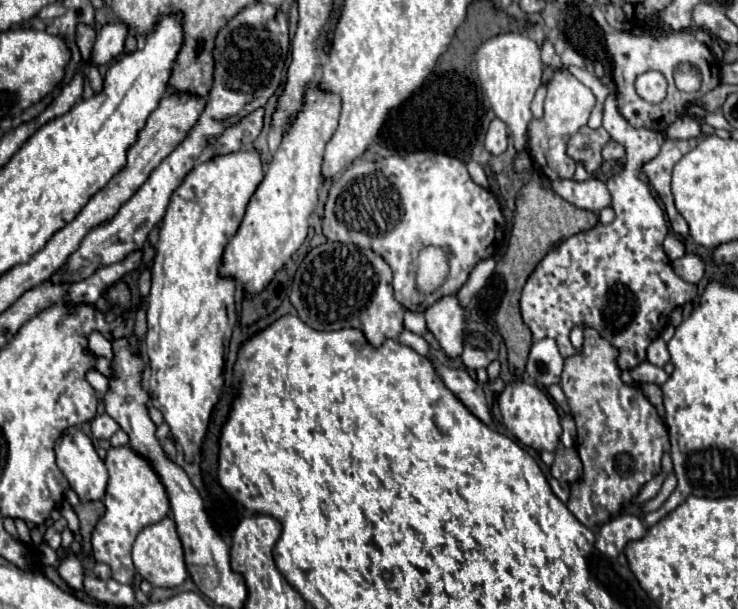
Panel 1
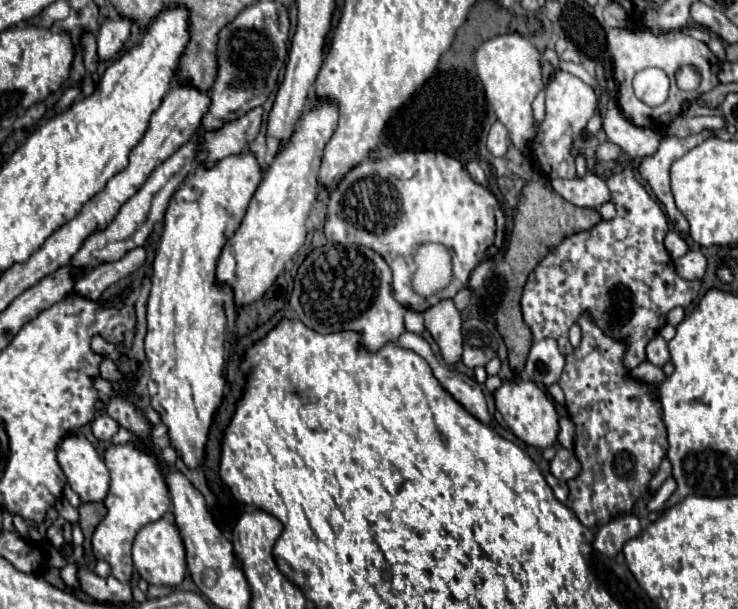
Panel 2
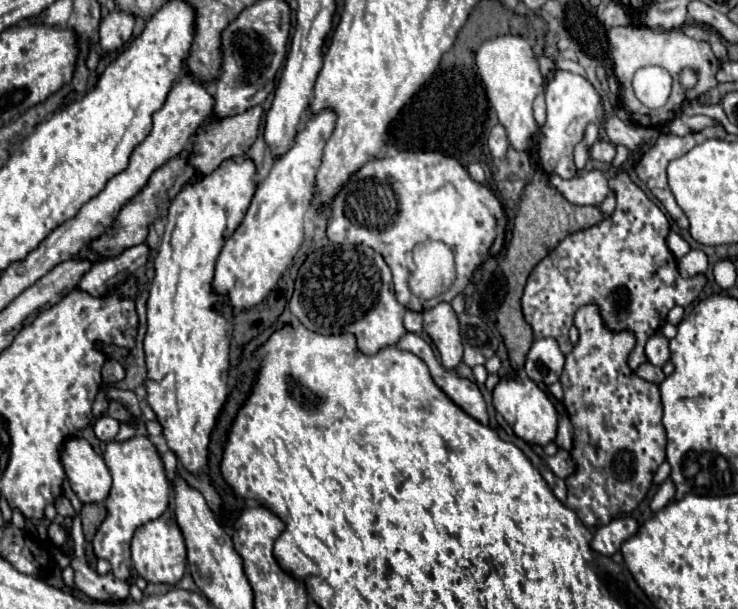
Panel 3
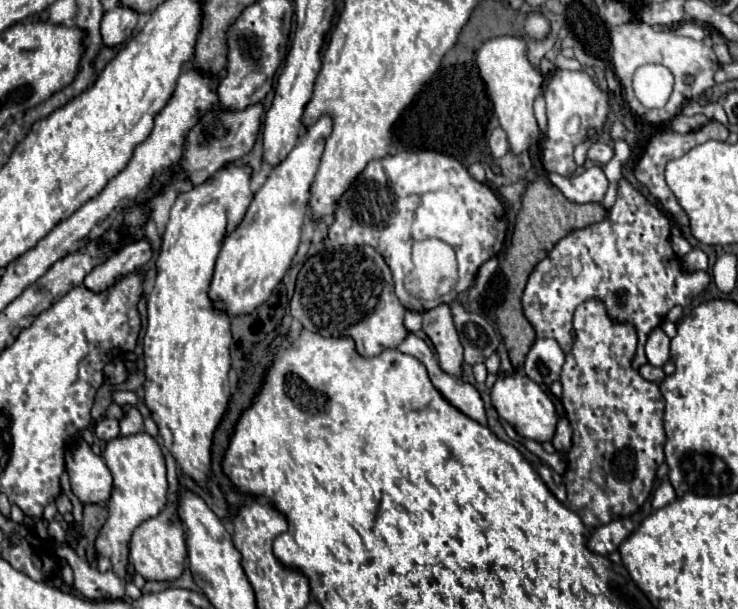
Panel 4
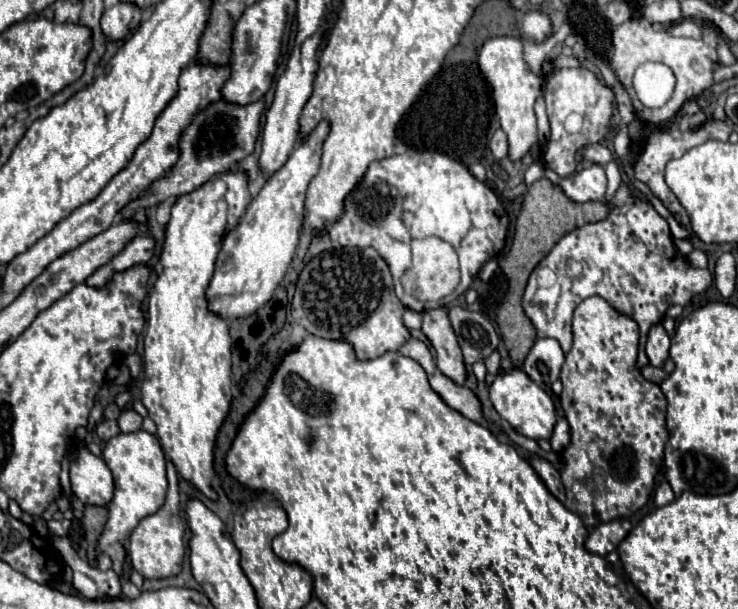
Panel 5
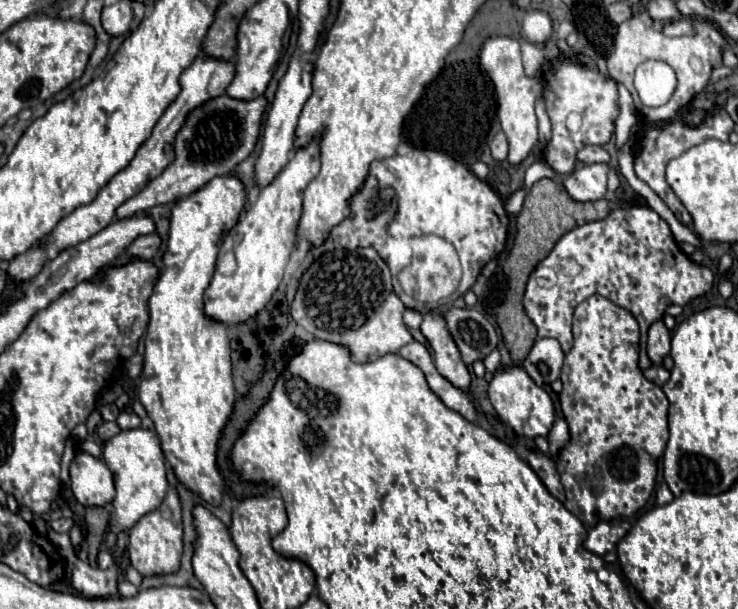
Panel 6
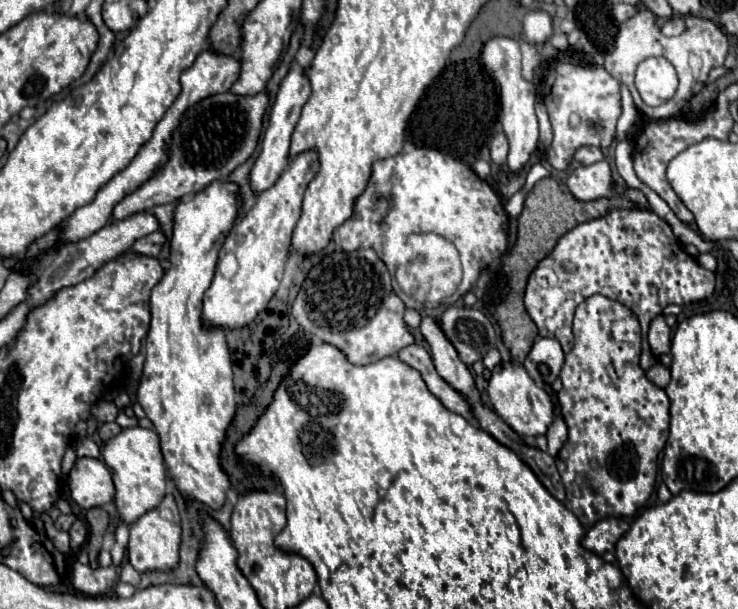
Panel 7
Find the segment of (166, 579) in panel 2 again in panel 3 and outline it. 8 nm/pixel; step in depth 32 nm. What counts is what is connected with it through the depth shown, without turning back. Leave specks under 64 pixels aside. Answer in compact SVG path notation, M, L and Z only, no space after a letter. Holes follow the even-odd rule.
M168 508L160 518L142 524L132 538L132 566L146 582L176 584L186 572L186 544L176 514Z

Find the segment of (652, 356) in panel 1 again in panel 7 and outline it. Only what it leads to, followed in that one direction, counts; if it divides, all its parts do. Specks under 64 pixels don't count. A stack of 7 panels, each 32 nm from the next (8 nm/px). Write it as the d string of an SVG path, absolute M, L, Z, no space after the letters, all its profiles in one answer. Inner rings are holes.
M656 316L652 322L650 322L650 332L648 332L648 342L650 342L650 348L652 348L652 354L658 356L658 354L664 354L670 350L670 326L666 324L664 316Z

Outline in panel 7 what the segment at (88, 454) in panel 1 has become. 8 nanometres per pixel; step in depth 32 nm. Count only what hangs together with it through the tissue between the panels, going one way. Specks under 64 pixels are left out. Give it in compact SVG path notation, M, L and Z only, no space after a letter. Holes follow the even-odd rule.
M78 458L70 470L70 494L84 510L110 504L114 500L110 470L96 458Z

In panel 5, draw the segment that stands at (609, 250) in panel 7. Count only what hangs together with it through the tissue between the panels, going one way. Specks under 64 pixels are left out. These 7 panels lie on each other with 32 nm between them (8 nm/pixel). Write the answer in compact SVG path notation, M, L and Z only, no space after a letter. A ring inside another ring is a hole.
M622 184L616 192L616 202L612 212L602 220L602 222L594 222L594 224L586 224L582 228L576 228L572 232L568 232L554 248L552 252L540 262L540 266L548 266L556 272L558 280L554 286L550 288L540 288L536 284L536 274L530 276L526 292L524 292L524 312L526 316L532 320L532 324L538 330L540 338L556 338L562 346L564 352L568 352L572 348L572 312L574 308L586 300L588 296L600 294L606 296L606 300L622 314L632 316L632 320L638 322L640 328L640 350L638 350L638 368L644 368L650 364L646 352L644 352L644 344L646 344L646 334L650 330L650 326L662 322L666 310L674 304L686 306L694 296L706 292L712 284L712 274L710 270L702 270L702 268L694 268L688 264L688 260L676 250L674 246L674 238L670 234L668 222L650 206L650 202L642 200L642 198L634 198L630 194L630 188L626 184Z

